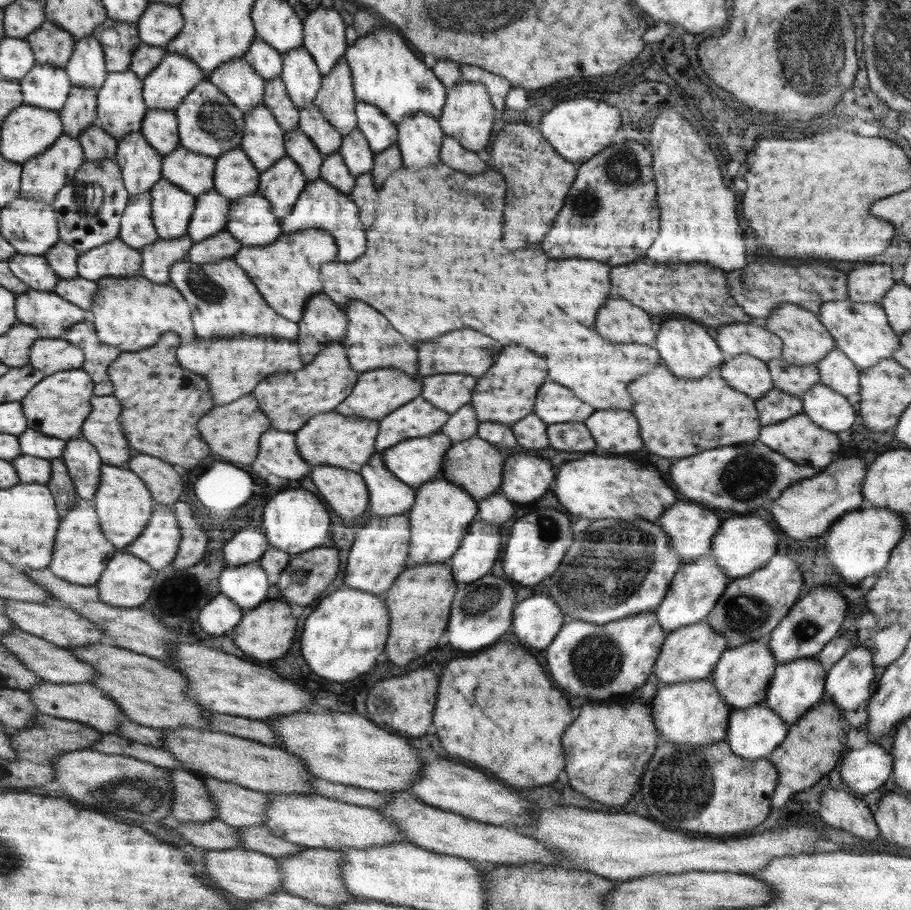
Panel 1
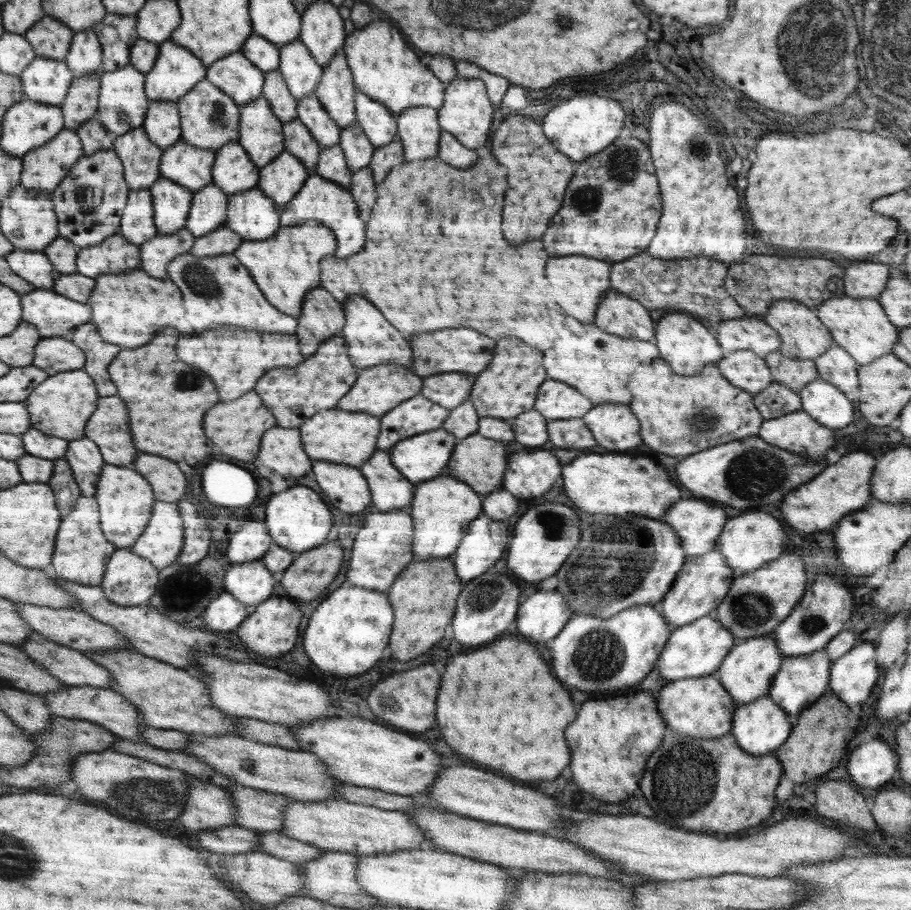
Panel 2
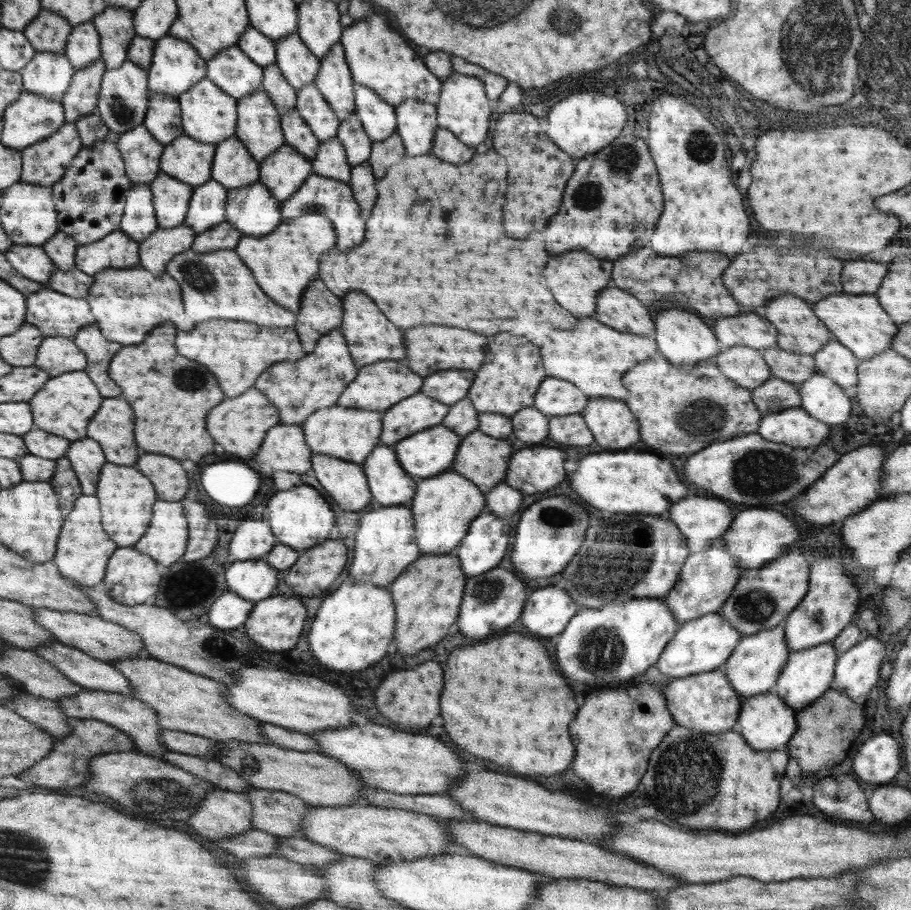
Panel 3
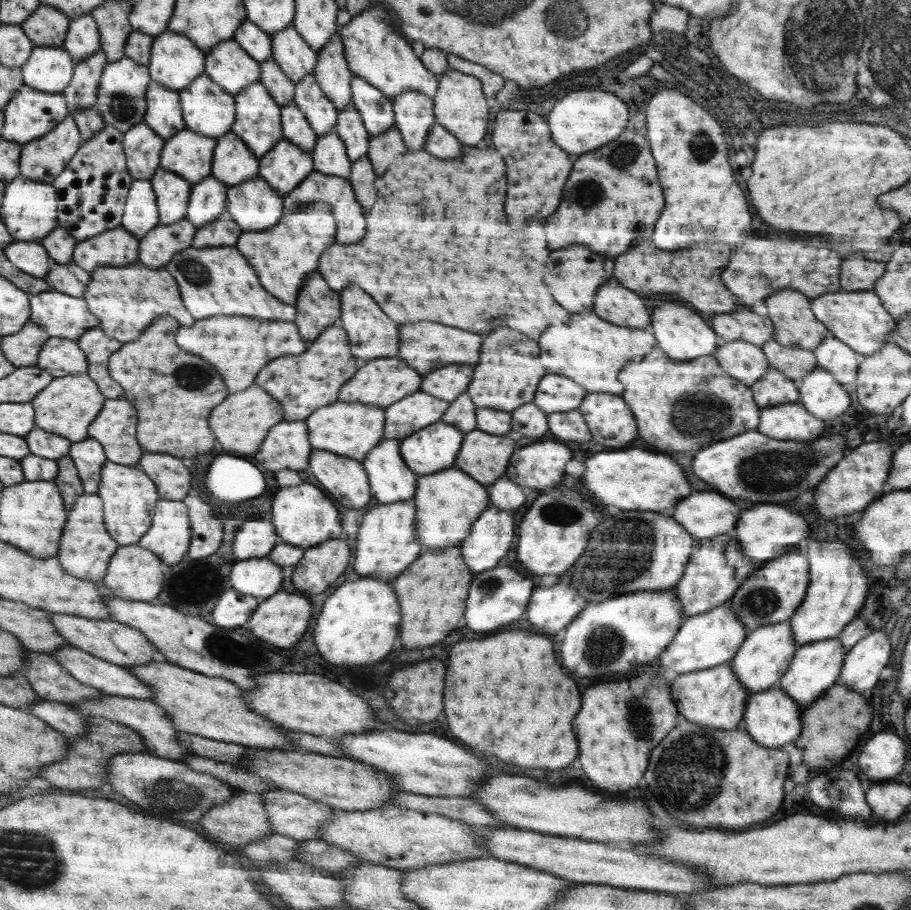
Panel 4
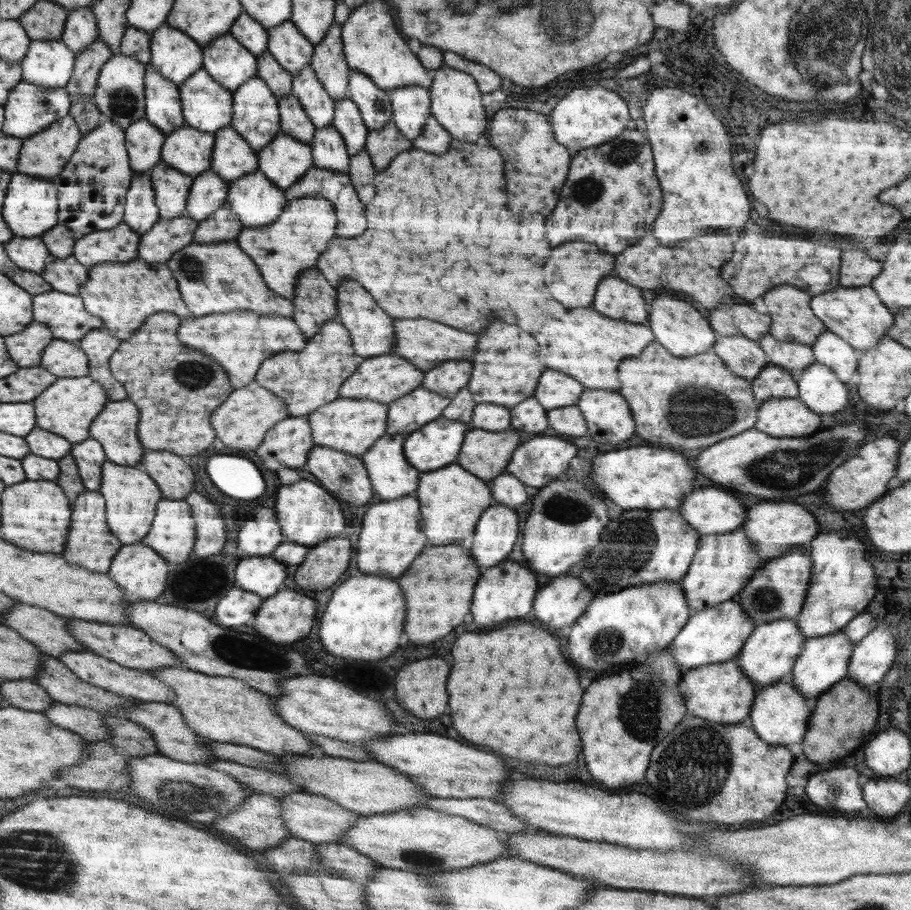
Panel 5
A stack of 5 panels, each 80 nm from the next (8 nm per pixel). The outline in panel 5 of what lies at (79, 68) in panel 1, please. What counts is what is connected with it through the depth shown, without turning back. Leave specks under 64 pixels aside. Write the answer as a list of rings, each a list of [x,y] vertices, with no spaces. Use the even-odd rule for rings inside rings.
[[[90,6],[69,11],[61,40],[70,50],[80,54],[94,40],[98,40],[99,36],[97,19]]]

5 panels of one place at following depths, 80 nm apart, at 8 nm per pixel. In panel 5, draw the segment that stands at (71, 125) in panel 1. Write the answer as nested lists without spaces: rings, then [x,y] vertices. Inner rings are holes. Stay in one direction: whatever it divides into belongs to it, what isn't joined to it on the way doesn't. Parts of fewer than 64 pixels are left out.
[[[100,38],[94,40],[80,54],[76,54],[76,67],[73,76],[65,86],[71,101],[93,101],[99,72],[111,57],[112,50]]]

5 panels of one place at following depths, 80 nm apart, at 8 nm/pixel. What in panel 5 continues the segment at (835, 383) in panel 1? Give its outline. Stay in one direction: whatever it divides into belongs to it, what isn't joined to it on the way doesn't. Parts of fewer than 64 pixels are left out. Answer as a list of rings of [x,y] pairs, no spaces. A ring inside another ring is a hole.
[[[826,330],[811,346],[815,362],[830,367],[843,383],[855,380],[859,363],[859,352],[851,345]]]

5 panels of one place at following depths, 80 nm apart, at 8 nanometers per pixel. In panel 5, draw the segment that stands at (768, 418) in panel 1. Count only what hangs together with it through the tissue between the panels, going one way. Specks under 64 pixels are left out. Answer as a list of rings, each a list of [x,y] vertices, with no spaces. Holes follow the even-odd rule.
[[[770,362],[751,380],[753,395],[763,403],[769,398],[794,398],[799,393],[797,382],[783,367]]]

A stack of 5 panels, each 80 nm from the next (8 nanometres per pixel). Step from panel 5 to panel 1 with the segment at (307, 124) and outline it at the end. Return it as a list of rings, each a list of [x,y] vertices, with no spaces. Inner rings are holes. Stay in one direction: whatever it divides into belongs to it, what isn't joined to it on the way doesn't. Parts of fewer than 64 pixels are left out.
[[[299,126],[291,131],[285,131],[285,151],[300,165],[306,180],[320,178],[324,154]]]

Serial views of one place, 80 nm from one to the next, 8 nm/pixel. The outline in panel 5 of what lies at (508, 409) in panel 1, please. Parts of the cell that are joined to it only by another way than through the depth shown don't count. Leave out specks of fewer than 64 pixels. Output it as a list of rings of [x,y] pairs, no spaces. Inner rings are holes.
[[[492,322],[480,336],[476,354],[472,356],[474,370],[468,382],[477,403],[490,402],[502,406],[516,406],[526,400],[538,386],[538,378],[546,368],[538,356],[536,340],[522,328],[506,322]]]

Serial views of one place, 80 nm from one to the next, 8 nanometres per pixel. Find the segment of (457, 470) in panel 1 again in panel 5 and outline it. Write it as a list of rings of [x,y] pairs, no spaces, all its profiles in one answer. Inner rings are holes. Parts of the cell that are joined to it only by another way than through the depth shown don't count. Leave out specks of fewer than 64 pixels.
[[[471,428],[467,431],[456,463],[478,478],[490,482],[505,472],[521,433],[506,429],[490,432]]]

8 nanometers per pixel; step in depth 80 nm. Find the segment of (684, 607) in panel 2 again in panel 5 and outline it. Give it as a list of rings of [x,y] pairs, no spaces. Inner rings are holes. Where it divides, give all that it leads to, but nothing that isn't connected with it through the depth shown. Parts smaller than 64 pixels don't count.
[[[740,527],[724,534],[701,536],[688,573],[679,582],[691,612],[710,608],[736,597],[766,561],[754,550],[754,542],[746,540],[746,534]]]

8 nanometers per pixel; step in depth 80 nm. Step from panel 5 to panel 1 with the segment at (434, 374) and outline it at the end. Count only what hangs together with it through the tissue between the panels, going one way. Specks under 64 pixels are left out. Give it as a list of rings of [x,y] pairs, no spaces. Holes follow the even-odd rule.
[[[438,374],[426,377],[426,400],[431,401],[439,409],[456,412],[460,406],[470,402],[476,378],[466,374]]]

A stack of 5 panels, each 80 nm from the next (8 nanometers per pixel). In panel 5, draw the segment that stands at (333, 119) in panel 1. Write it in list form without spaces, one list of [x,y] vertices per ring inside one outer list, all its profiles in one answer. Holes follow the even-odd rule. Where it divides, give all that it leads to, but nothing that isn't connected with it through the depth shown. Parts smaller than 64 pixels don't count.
[[[334,23],[330,28],[330,36],[316,46],[311,67],[315,70],[317,79],[322,83],[326,93],[334,100],[348,98],[346,88],[349,88],[349,64],[344,60],[344,37],[342,24]]]

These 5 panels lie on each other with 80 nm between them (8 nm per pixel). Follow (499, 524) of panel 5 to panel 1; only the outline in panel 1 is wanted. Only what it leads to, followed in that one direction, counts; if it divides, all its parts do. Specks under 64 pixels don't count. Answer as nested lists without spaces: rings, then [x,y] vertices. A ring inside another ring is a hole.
[[[474,521],[467,530],[460,547],[449,558],[452,578],[456,584],[468,584],[484,574],[496,564],[502,547],[500,525]]]

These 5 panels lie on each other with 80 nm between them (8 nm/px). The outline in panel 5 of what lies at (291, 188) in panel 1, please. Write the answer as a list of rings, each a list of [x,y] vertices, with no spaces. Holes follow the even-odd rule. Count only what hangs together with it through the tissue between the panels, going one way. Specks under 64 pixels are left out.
[[[281,133],[266,148],[258,151],[260,172],[282,190],[296,183],[316,162],[311,144]]]

